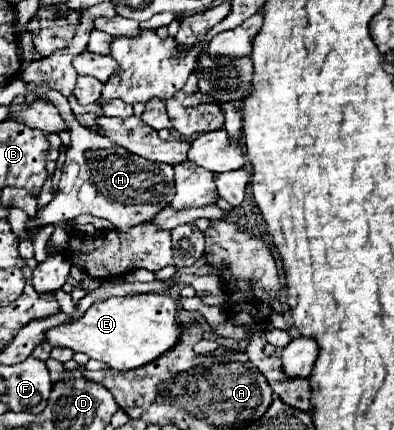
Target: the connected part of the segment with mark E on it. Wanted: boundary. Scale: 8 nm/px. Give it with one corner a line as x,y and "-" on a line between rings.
142,293
130,297
110,297
94,303
80,319
60,325
46,333
46,341
54,347
68,347
100,359
116,371
130,371
156,361
160,355
178,345
182,323
178,319
178,303
168,293

